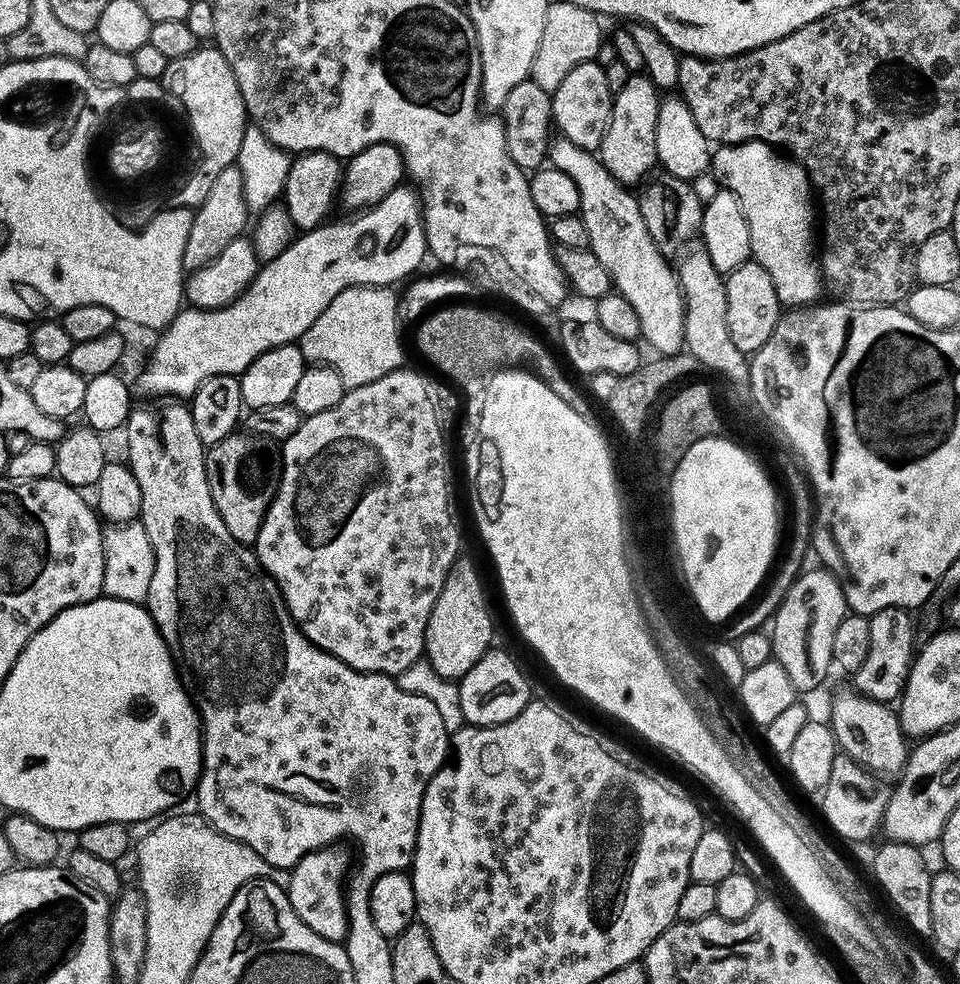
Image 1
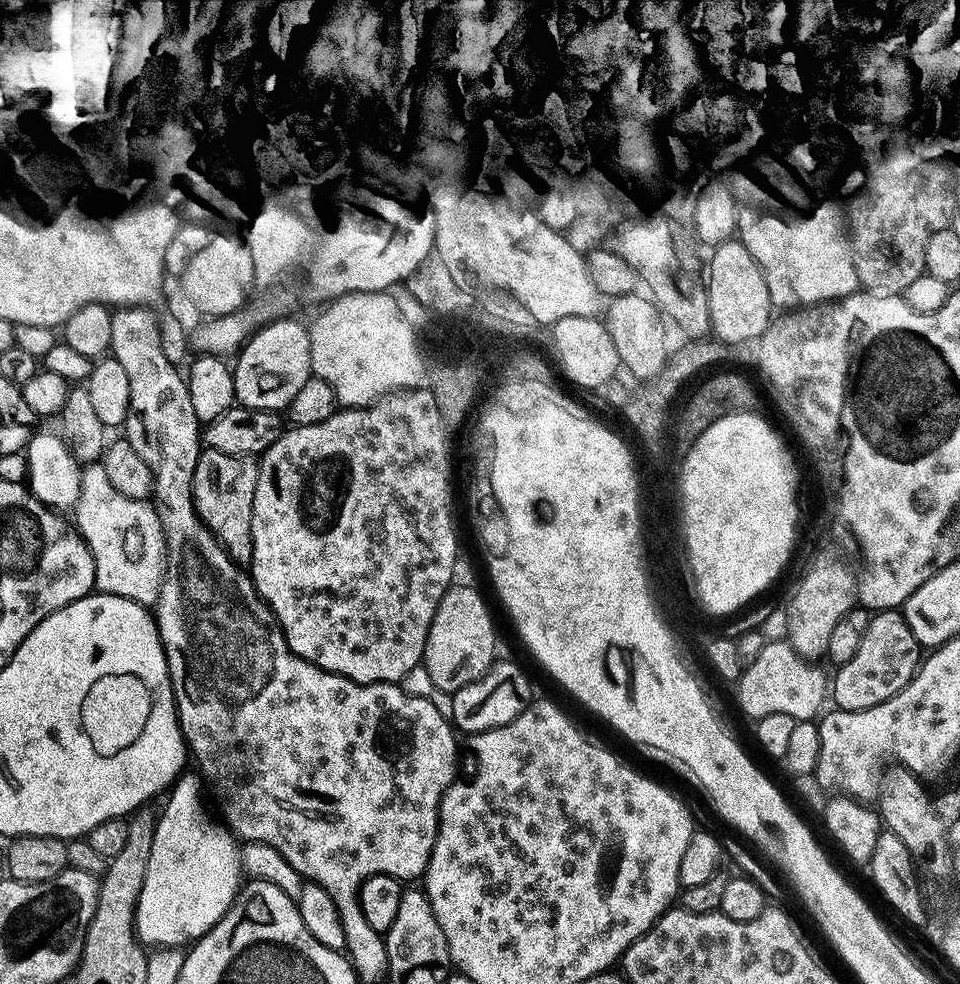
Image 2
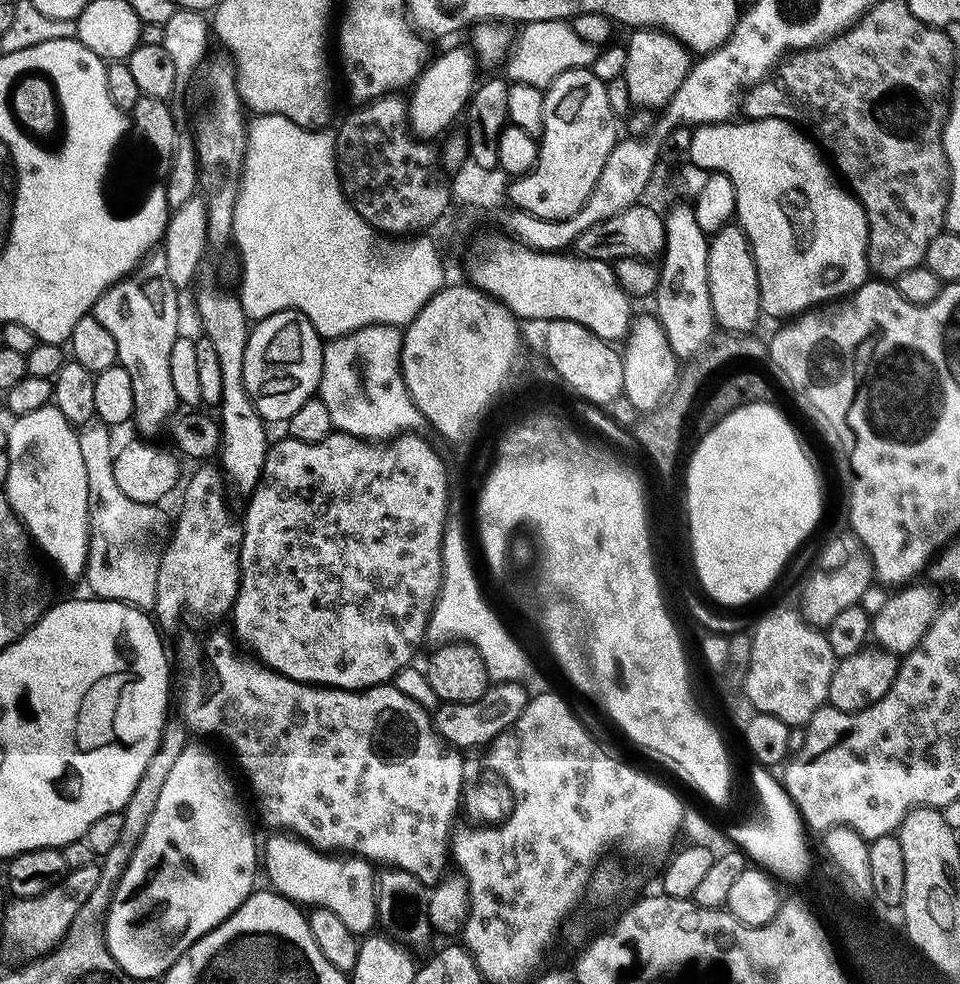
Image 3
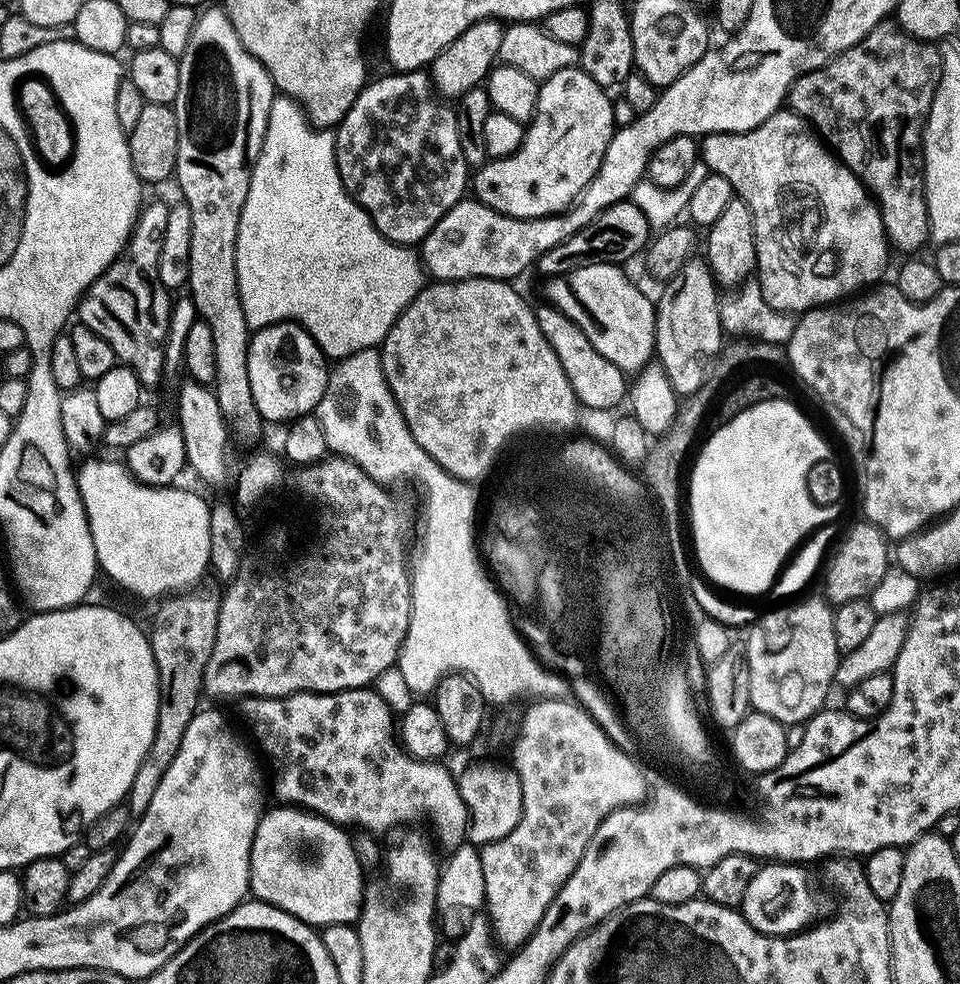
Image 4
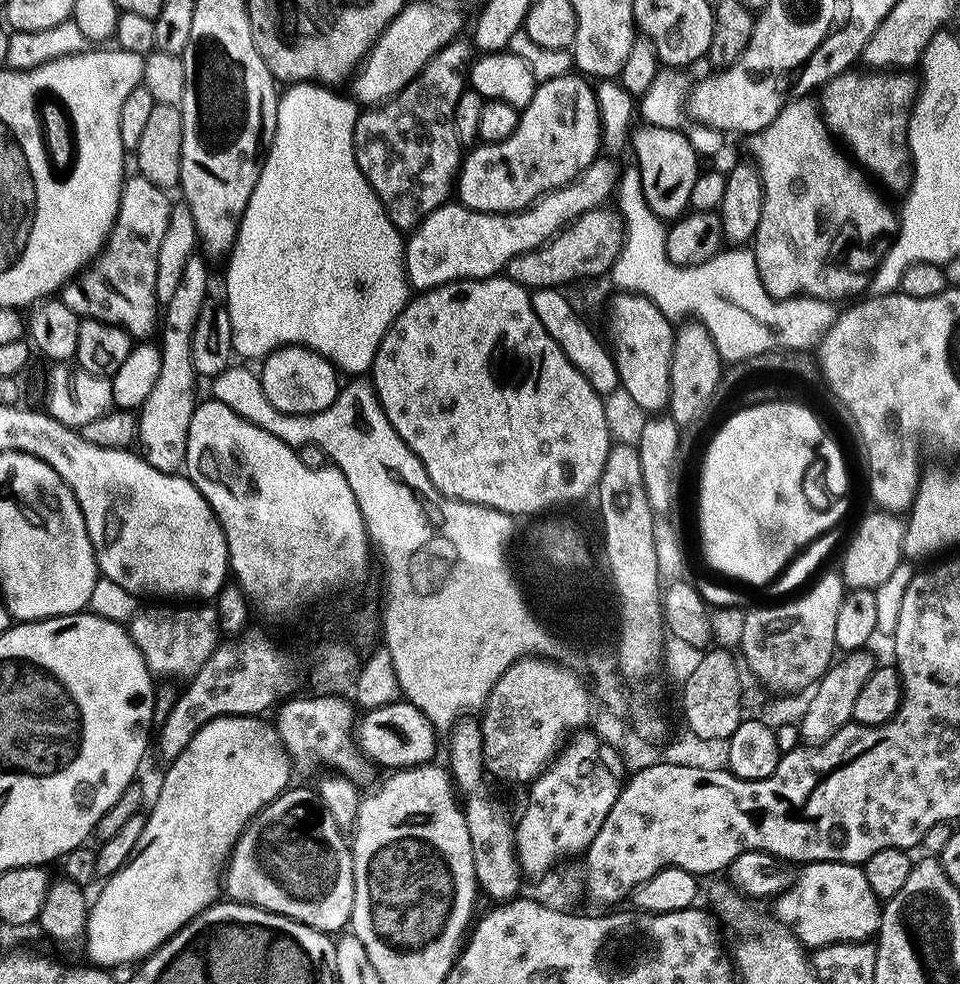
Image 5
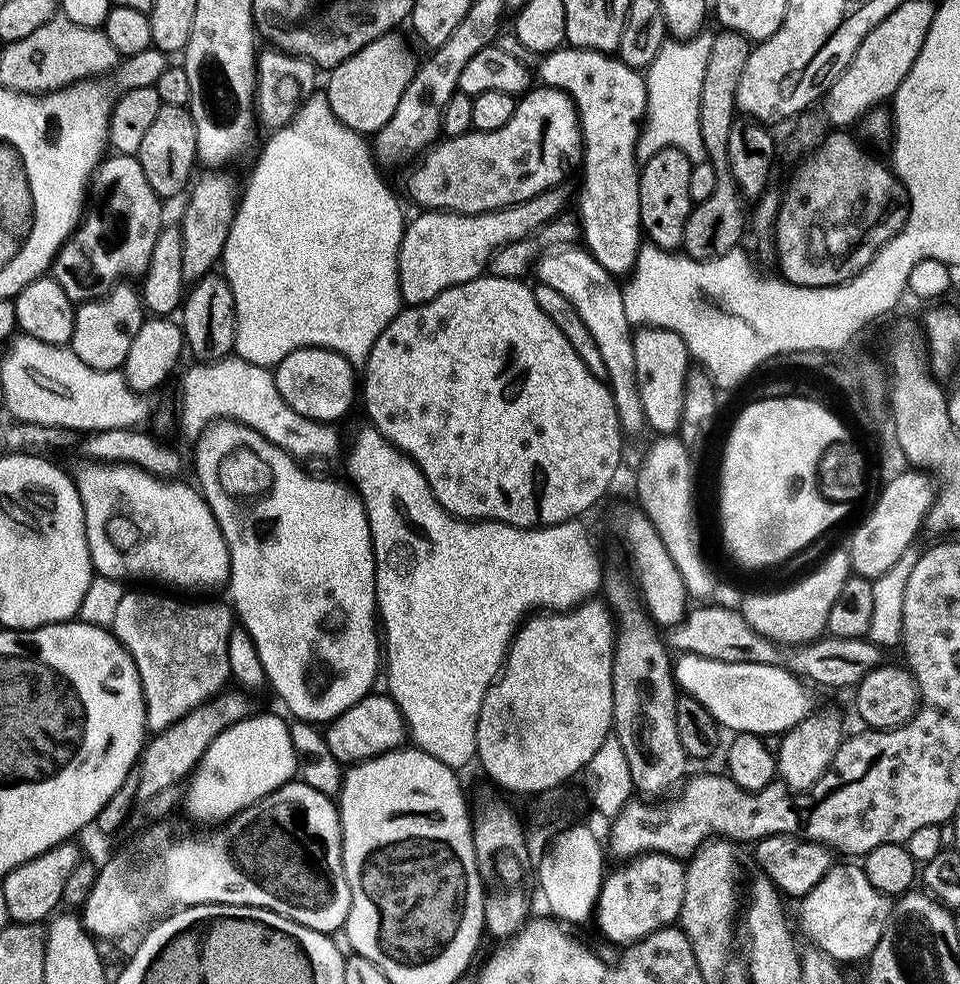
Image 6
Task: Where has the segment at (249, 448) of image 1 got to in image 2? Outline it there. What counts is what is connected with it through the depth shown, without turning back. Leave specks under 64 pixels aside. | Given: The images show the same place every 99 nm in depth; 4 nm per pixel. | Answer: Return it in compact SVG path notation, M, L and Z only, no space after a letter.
M205 447L198 458L198 466L194 466L194 482L192 497L196 513L200 521L220 540L220 545L227 550L228 555L241 566L251 565L254 538L252 537L252 511L254 510L254 490L258 486L259 463L251 456L231 456L219 447Z

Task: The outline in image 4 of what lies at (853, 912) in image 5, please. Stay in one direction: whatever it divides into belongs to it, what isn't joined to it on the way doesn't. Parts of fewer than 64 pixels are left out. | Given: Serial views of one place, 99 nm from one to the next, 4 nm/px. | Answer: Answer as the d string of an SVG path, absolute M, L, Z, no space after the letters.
M768 862L757 867L739 907L754 930L767 936L792 936L804 931L817 919L816 896L807 874L800 868L803 867L796 862Z

